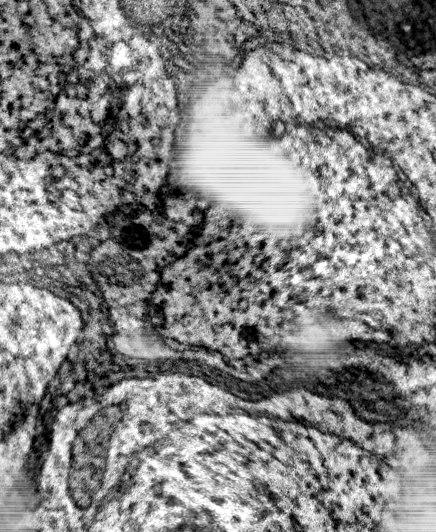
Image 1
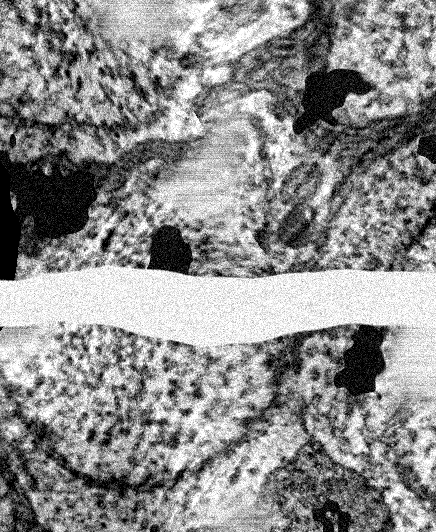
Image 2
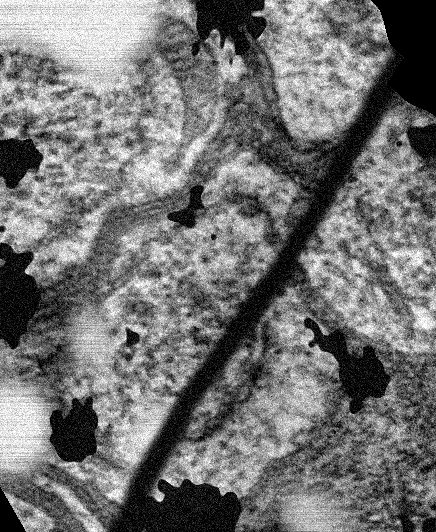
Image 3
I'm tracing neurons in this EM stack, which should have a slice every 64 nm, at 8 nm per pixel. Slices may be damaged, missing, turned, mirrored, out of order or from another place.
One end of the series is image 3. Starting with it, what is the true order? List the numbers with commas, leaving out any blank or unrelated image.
3, 1, 2

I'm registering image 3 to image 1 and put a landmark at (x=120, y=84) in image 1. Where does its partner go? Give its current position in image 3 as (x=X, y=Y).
(x=403, y=308)

